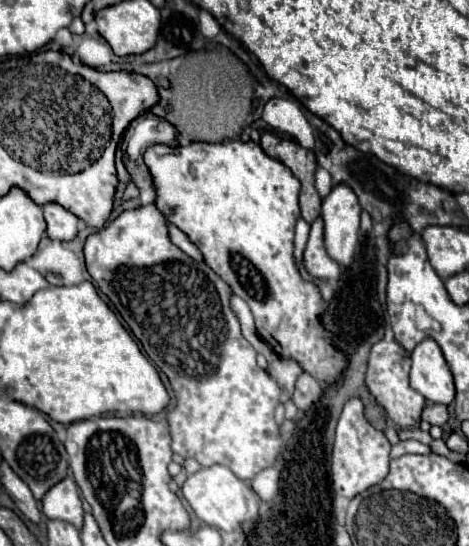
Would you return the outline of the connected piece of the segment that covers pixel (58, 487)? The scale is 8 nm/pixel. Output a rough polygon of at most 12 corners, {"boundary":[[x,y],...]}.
{"boundary":[[69,476],[47,490],[47,518],[81,528],[83,504]]}

